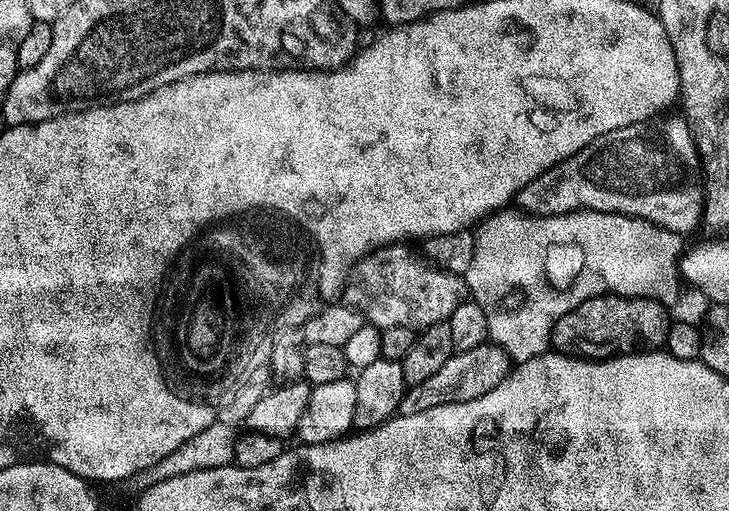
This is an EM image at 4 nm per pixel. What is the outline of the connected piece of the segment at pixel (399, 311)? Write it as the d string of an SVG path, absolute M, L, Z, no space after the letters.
M404 246L378 248L351 269L343 285L343 303L364 315L365 321L383 330L390 326L406 326L423 330L445 323L468 296L463 275L445 272L435 266L415 260Z

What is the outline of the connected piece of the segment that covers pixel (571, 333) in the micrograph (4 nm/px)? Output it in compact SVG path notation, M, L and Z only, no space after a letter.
M605 294L591 296L586 302L582 302L570 314L562 314L558 322L554 322L551 347L555 351L565 354L579 354L584 358L611 358L621 354L643 352L645 350L660 350L664 348L670 317L669 309L650 298L641 296L618 296Z

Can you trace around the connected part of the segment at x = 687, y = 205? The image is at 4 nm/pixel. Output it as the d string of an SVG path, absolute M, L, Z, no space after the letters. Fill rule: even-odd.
M653 118L651 120L643 120L642 122L634 122L634 126L622 126L610 134L602 134L602 138L594 138L594 142L587 144L582 151L565 160L563 164L556 164L550 170L538 174L538 178L534 178L534 182L527 184L517 194L515 203L530 216L564 216L568 212L579 212L581 210L589 212L617 212L619 216L632 216L635 220L649 220L650 223L658 225L659 228L665 228L677 234L692 232L696 227L699 229L704 214L704 194L701 188L702 176L697 171L698 157L696 154L696 143L692 141L692 133L688 131L683 123L671 124L670 121L664 119Z

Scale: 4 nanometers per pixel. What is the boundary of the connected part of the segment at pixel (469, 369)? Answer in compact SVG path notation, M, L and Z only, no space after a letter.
M485 342L482 346L474 346L474 350L456 352L438 369L426 382L409 387L404 393L400 403L399 415L409 416L418 414L422 410L430 410L434 406L443 404L457 404L458 402L470 402L474 398L482 398L482 394L490 394L502 378L506 378L514 367L514 361L491 342Z

